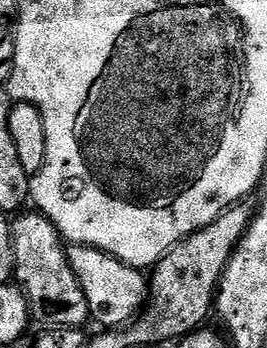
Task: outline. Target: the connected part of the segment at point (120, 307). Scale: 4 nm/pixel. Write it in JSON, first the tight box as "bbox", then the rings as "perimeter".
{"bbox":[66,245,148,329],"perimeter":[[[70,245],[66,254],[72,271],[88,299],[91,318],[106,329],[125,327],[143,312],[148,301],[148,281],[143,270],[133,269],[120,259],[87,245]]]}

